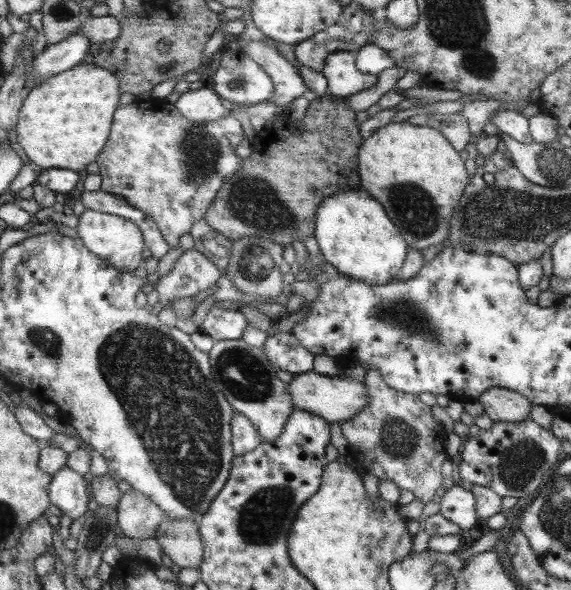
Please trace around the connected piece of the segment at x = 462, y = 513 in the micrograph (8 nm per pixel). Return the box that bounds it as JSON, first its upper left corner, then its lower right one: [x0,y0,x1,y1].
[438,485,478,530]

